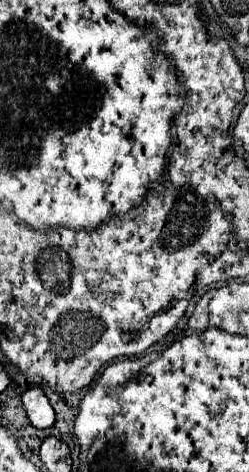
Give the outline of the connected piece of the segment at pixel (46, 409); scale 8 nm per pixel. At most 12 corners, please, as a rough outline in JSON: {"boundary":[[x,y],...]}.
{"boundary":[[41,387],[23,393],[29,421],[37,429],[55,423],[55,411]]}

